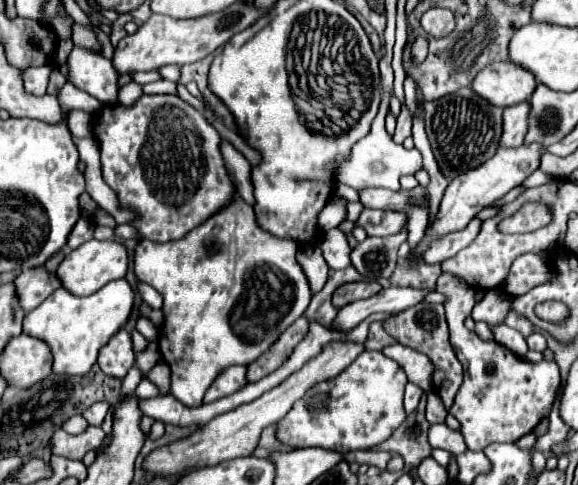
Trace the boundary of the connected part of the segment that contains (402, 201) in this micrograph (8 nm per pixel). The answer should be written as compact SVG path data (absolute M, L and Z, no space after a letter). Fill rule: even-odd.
M417 186L415 190L385 190L385 188L365 188L359 190L359 202L363 208L383 208L383 210L405 210L407 202L415 200L419 206L427 208L427 194L423 186Z

